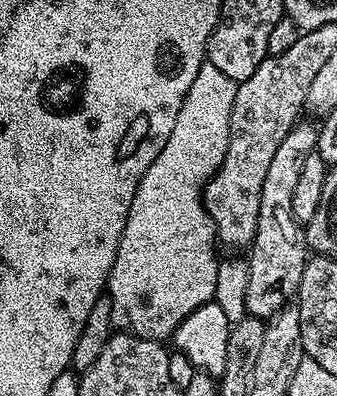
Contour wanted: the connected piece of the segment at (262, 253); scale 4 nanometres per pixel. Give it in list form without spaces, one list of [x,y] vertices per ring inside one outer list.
[[[299,121],[291,133],[283,137],[279,150],[267,168],[263,193],[259,196],[259,221],[247,251],[249,272],[246,289],[246,312],[256,315],[258,319],[268,320],[269,316],[282,311],[296,296],[307,262],[305,232],[302,224],[297,223],[291,213],[291,200],[297,178],[303,169],[303,161],[307,161],[307,157],[317,150],[317,127],[305,122]]]

